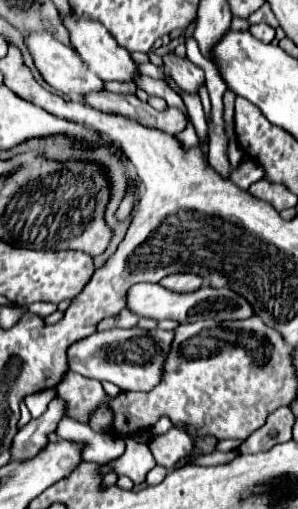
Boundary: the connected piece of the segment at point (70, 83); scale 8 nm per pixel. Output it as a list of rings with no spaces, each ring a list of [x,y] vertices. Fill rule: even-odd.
[[[48,31],[24,33],[24,43],[28,47],[28,53],[34,59],[36,69],[44,77],[44,81],[50,83],[56,91],[64,93],[66,97],[82,99],[82,93],[98,91],[104,87],[104,83],[98,79],[98,75],[90,73],[90,69],[86,69],[86,65],[82,65],[82,61],[78,61],[78,55],[74,53],[74,49],[70,49],[68,45],[62,45],[58,39],[54,39],[52,33],[48,33]]]

